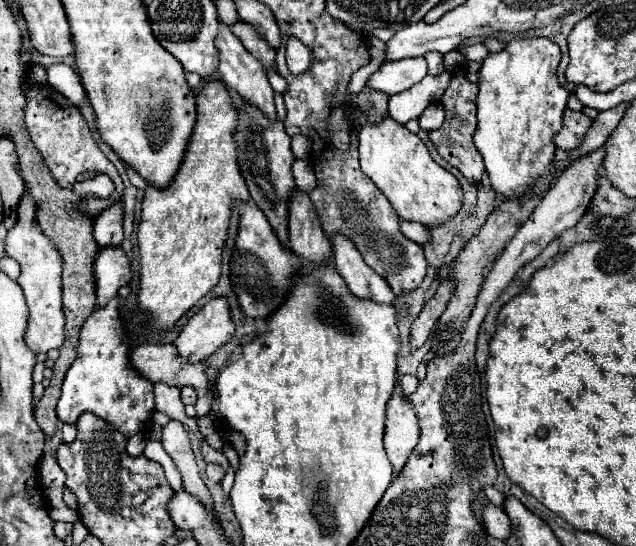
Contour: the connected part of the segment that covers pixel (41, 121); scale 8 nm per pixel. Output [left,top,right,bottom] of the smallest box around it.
[26,84,124,202]

